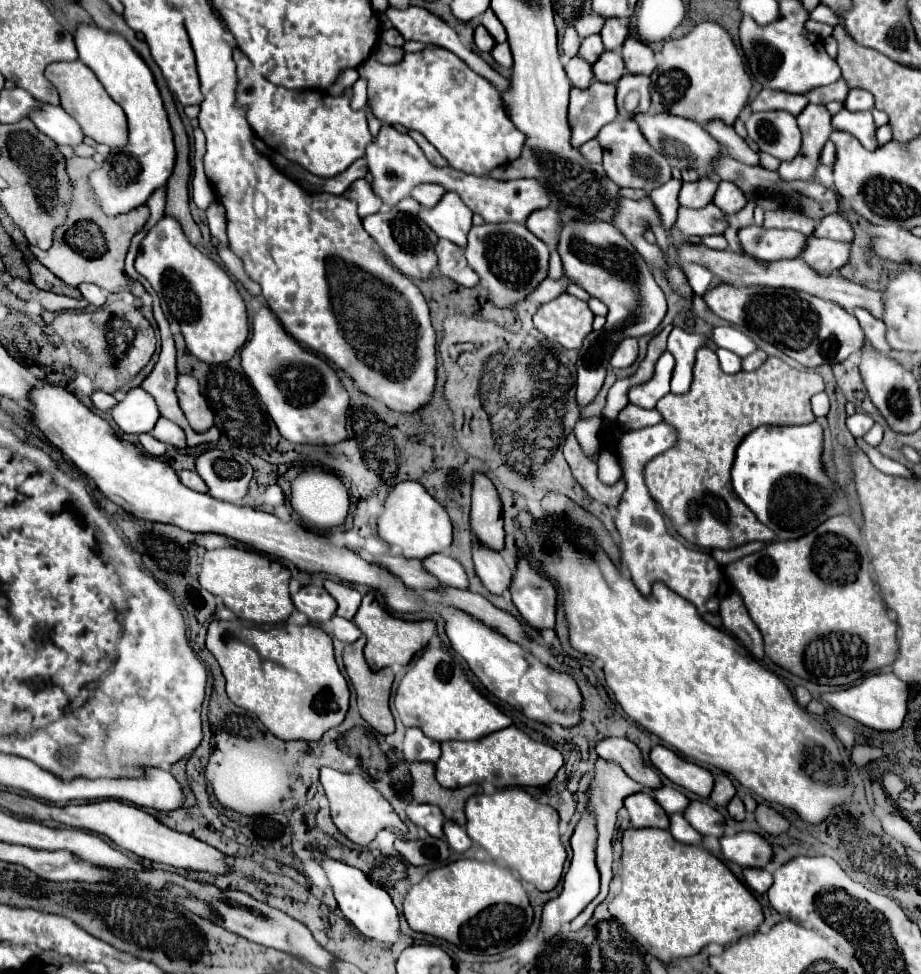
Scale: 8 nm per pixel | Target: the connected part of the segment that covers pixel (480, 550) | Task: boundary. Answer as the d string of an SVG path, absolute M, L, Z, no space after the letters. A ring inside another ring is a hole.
M472 538L472 558L476 574L492 594L502 594L508 590L508 584L512 580L512 570L508 568L498 550L492 550L484 546L480 540Z

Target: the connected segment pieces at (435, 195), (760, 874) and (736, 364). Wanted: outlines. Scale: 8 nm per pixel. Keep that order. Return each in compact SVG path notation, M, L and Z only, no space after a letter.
M420 184L418 188L414 188L412 198L416 198L424 208L432 208L440 202L440 198L444 194L446 194L446 190L440 184Z
M744 868L744 880L754 892L760 894L768 892L768 888L772 886L772 874L764 868Z
M718 348L716 354L718 354L718 358L720 358L720 366L722 366L722 370L726 370L728 374L736 374L736 372L740 370L740 362L742 362L742 358L736 356L734 352L724 350L724 348Z

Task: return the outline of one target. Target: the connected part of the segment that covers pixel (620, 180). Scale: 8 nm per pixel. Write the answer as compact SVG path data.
M630 118L612 120L598 132L596 140L600 142L604 152L602 166L606 170L606 176L612 178L620 188L642 188L650 192L672 178L668 160L660 152L654 152L650 144L646 144L646 138L642 136L638 124L634 124L634 120Z

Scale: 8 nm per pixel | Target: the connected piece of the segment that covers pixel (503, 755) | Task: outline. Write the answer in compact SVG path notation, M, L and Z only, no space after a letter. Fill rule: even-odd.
M508 726L472 742L442 742L442 756L436 762L436 780L444 788L460 788L482 782L490 782L496 788L544 786L556 776L562 764L562 754L554 746L536 742L520 728Z

